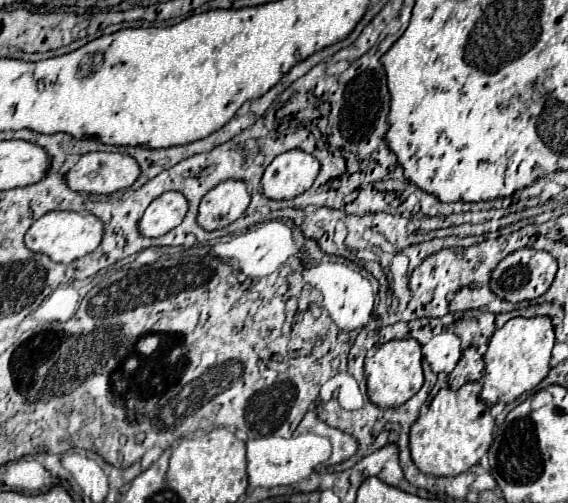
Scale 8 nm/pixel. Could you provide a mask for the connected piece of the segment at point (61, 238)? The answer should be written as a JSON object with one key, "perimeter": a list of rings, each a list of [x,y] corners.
{"perimeter":[[[48,212],[42,218],[38,218],[26,232],[24,236],[24,244],[38,254],[46,254],[50,260],[54,262],[62,262],[62,264],[70,264],[86,254],[90,254],[102,240],[104,234],[104,226],[100,222],[100,218],[96,218],[94,214],[80,214],[80,212]]]}

